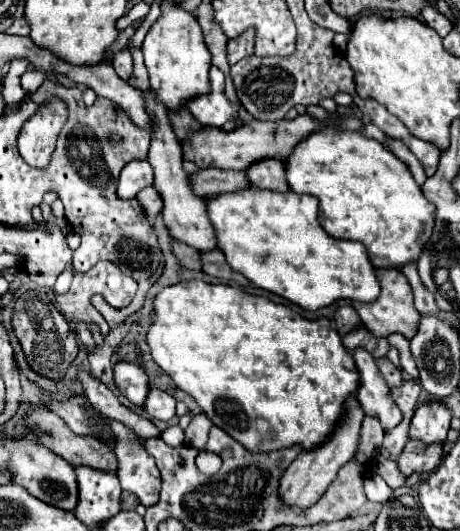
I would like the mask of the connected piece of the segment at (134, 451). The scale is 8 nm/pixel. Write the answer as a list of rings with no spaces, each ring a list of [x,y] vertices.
[[[111,419],[109,421],[115,433],[115,455],[119,461],[117,477],[125,491],[131,491],[139,497],[139,501],[149,507],[157,503],[161,489],[161,475],[157,471],[155,461],[145,451],[141,439],[127,425]]]

